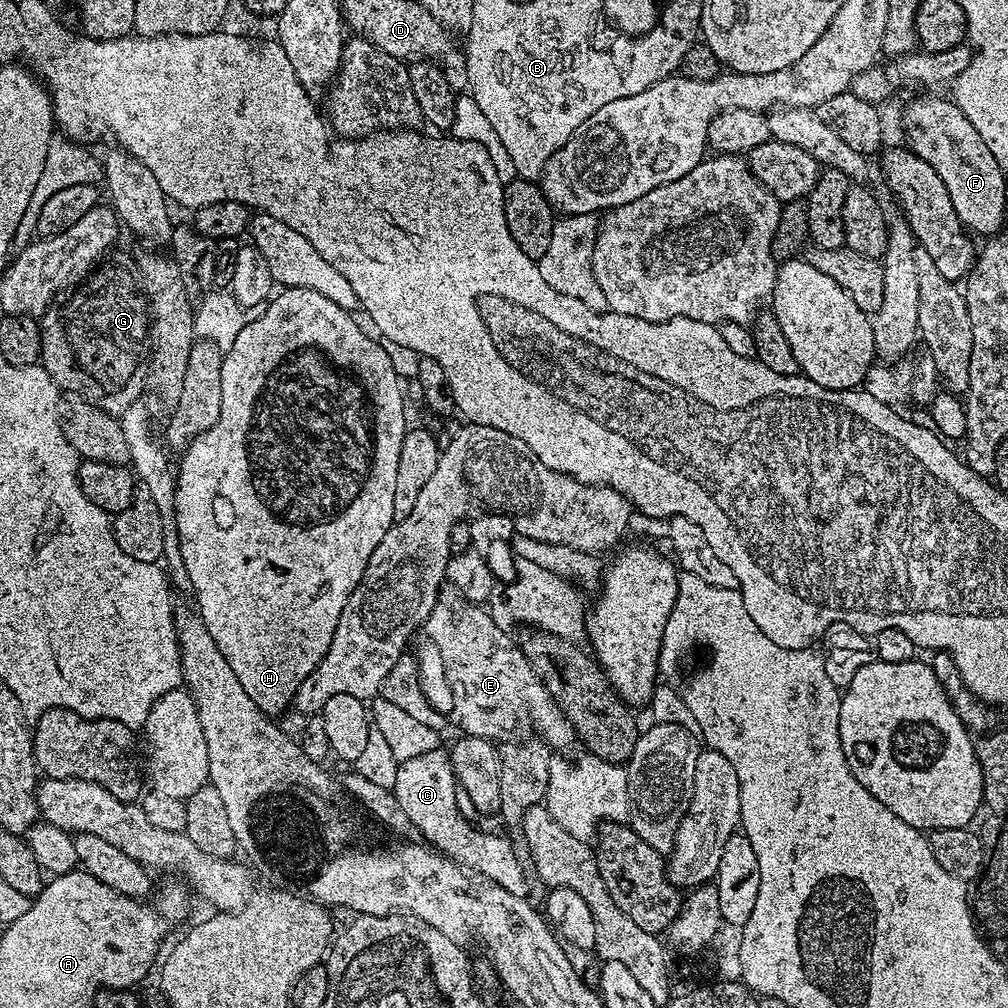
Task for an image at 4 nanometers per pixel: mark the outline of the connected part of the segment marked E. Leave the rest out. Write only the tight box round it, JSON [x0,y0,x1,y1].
[426,595,576,750]

